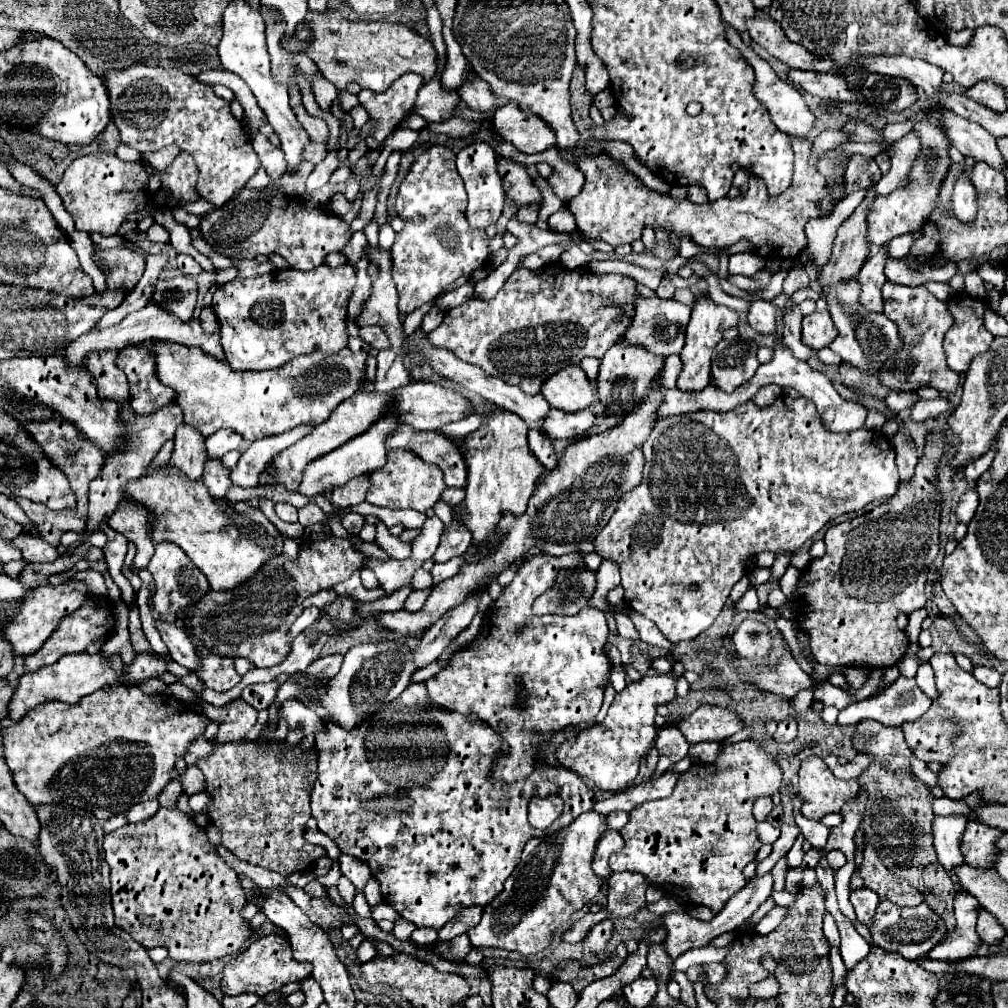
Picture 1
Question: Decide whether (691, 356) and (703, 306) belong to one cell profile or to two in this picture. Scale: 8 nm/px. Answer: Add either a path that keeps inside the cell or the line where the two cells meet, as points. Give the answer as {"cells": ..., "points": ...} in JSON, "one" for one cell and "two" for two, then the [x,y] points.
{"cells":"one","points":[[691,355],[696,348]]}

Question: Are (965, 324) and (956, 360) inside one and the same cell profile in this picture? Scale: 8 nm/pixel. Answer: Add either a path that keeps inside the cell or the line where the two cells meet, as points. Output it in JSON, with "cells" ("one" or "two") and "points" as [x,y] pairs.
{"cells":"one","points":[[961,342]]}

